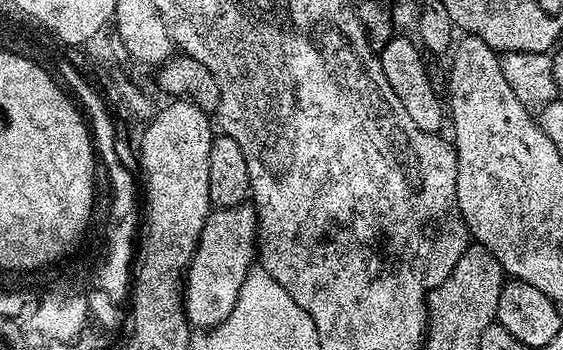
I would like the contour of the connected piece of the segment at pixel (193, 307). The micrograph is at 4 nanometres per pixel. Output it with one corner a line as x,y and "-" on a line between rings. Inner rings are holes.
245,202
233,208
216,208
212,210
201,232
200,241
193,252
186,275
183,277
184,312
188,316
188,323
193,329
207,330
216,328
230,314
234,302
238,300
238,290
246,278
246,274
253,267
258,256
258,225
256,209
251,203

